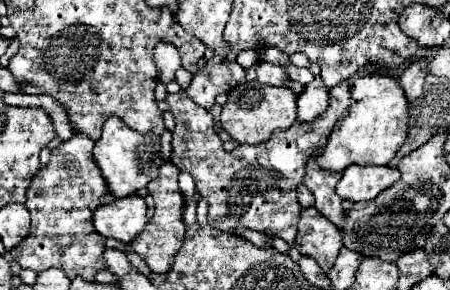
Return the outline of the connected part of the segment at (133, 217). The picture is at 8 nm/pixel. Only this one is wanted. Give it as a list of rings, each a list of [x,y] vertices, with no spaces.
[[[133,194],[99,206],[93,214],[93,224],[101,236],[111,236],[125,244],[131,244],[149,222],[147,212],[149,208],[145,204],[145,198]]]

